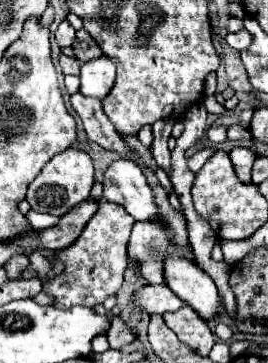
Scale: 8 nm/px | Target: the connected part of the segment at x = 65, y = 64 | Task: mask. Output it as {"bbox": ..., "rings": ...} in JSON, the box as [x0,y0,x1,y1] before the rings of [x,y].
{"bbox":[59,54,81,76],"rings":[[[65,54],[59,56],[59,66],[63,70],[63,74],[73,74],[73,76],[79,76],[79,68],[81,68],[81,62],[75,60],[75,58],[69,58]]]}

